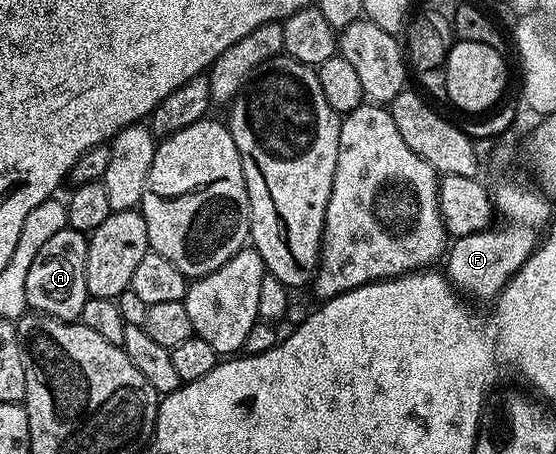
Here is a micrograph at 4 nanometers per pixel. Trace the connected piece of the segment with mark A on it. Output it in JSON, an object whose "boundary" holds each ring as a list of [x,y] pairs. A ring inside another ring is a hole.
{"boundary":[[[66,229],[55,233],[35,257],[31,273],[27,273],[27,301],[36,314],[48,315],[62,321],[80,320],[83,305],[91,298],[87,289],[85,258],[89,252],[89,240],[82,232]]]}

